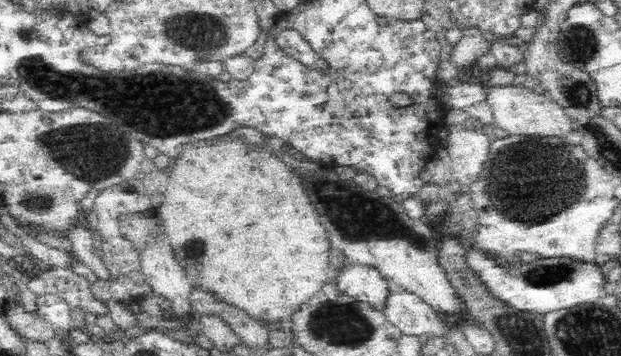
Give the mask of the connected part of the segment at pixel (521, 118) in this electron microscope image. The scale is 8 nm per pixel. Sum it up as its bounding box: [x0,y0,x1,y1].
[487,86,573,137]

